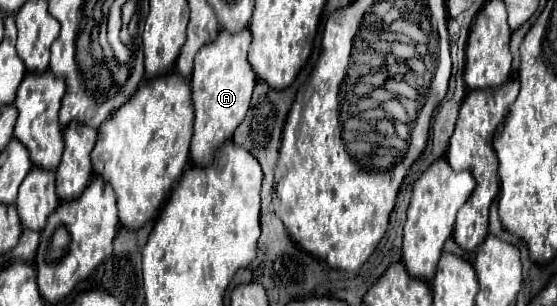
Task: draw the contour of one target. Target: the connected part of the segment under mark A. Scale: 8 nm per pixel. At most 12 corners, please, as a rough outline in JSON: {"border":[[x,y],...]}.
{"border":[[222,29],[192,69],[190,159],[208,167],[250,109],[250,31]]}

